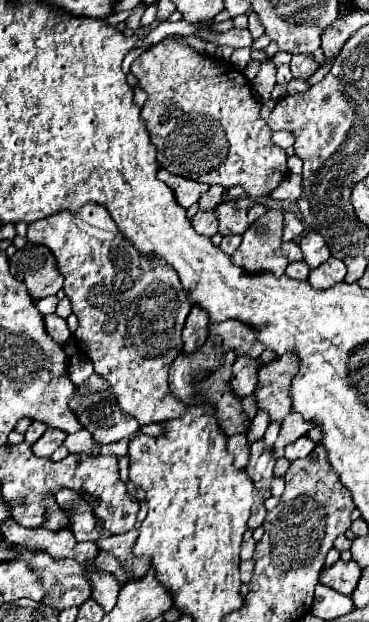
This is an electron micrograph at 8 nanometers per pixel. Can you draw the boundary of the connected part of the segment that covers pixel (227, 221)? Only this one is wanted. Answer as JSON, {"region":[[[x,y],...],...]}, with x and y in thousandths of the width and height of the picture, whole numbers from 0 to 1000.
{"region":[[[656,317],[656,320],[634,320],[634,323],[607,323],[585,333],[585,349],[596,359],[591,375],[602,381],[640,378],[640,375],[661,375],[699,349],[710,349],[726,336],[705,326],[694,326],[678,317]]]}

